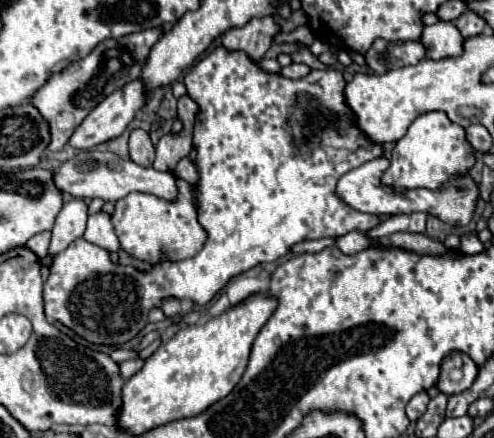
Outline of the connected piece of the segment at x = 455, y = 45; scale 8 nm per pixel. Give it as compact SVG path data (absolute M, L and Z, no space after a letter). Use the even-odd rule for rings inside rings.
M437 22L423 28L419 42L425 46L425 58L441 60L461 54L463 36L455 30L453 22Z

